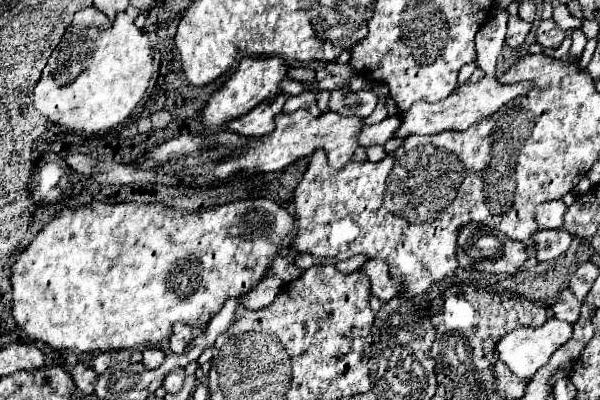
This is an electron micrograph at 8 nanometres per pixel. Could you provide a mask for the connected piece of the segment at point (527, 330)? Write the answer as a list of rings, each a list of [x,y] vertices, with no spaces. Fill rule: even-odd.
[[[549,318],[543,326],[539,328],[531,328],[531,326],[517,326],[513,332],[509,332],[499,344],[497,344],[497,356],[499,360],[503,360],[511,372],[515,376],[527,378],[533,376],[541,366],[545,366],[549,362],[549,358],[553,356],[553,352],[563,346],[569,338],[573,336],[573,324],[561,322],[557,318]]]

